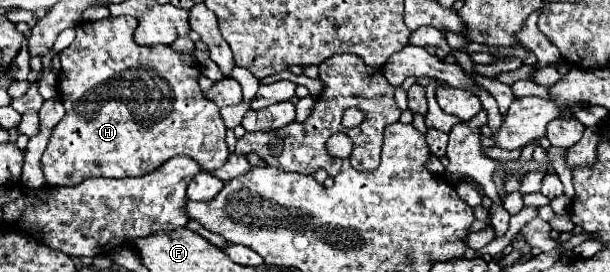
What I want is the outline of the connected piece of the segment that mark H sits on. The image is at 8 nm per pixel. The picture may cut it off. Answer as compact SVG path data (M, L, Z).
M131 16L81 22L77 26L77 38L59 54L59 96L65 104L65 116L53 128L41 158L41 170L49 186L77 186L85 178L95 176L145 176L179 154L193 158L205 172L213 172L227 162L225 124L219 116L219 106L199 90L199 64L193 56L179 54L169 46L139 46L133 40L135 28L137 20Z

